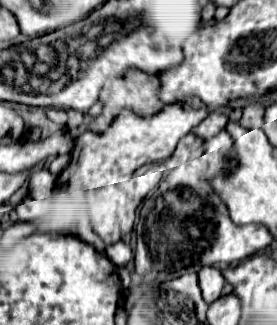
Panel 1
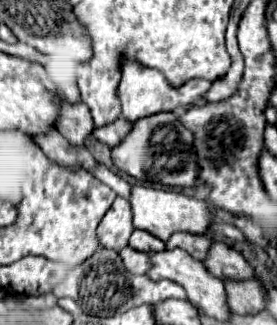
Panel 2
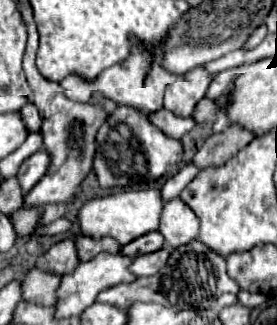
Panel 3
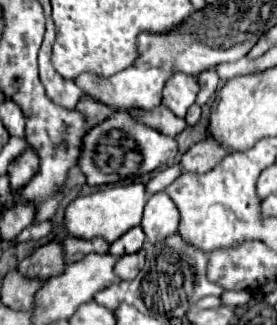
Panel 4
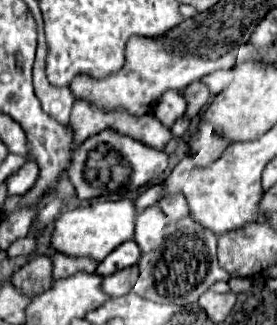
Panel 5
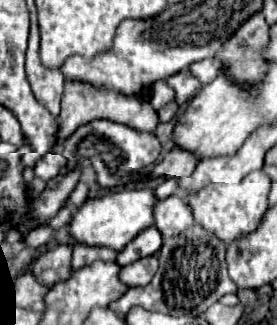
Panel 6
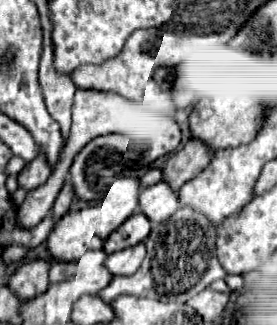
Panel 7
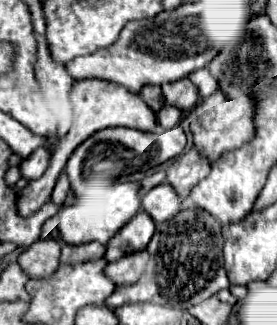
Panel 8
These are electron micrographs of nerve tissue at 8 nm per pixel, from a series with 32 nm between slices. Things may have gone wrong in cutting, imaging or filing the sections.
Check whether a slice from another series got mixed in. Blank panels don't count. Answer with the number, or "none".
1

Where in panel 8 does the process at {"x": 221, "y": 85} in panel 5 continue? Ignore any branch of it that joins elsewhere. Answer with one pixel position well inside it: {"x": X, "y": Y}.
{"x": 207, "y": 86}

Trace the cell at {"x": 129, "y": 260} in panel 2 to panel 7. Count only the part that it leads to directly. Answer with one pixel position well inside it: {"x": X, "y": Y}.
{"x": 123, "y": 263}

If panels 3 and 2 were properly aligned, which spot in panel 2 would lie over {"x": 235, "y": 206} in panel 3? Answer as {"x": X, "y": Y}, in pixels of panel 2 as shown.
{"x": 62, "y": 219}

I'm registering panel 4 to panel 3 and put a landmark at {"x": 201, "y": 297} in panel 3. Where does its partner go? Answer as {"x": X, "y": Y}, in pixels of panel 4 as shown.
{"x": 175, "y": 304}

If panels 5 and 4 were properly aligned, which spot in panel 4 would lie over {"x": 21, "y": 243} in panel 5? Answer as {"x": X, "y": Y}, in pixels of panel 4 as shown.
{"x": 28, "y": 231}

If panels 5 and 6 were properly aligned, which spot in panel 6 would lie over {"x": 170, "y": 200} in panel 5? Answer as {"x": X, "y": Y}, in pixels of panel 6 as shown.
{"x": 193, "y": 188}

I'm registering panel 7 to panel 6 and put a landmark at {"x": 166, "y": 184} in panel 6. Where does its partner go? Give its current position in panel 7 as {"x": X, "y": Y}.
{"x": 155, "y": 171}

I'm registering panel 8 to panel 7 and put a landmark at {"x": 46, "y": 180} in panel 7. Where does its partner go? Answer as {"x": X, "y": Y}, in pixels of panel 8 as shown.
{"x": 43, "y": 175}

